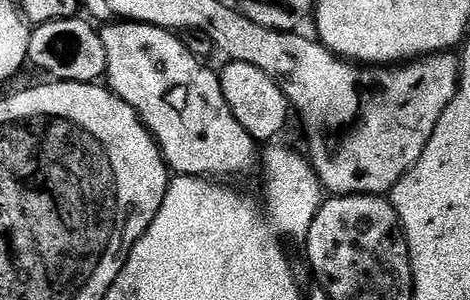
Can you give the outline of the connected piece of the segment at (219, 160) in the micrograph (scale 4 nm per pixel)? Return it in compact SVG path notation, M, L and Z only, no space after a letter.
M108 23L100 29L100 38L106 47L108 72L107 88L118 94L140 116L140 121L152 132L160 147L164 163L173 174L209 179L240 177L247 169L257 168L258 142L248 134L246 127L234 119L226 95L222 95L220 74L207 69L205 62L189 51L173 30L157 25L139 23Z

